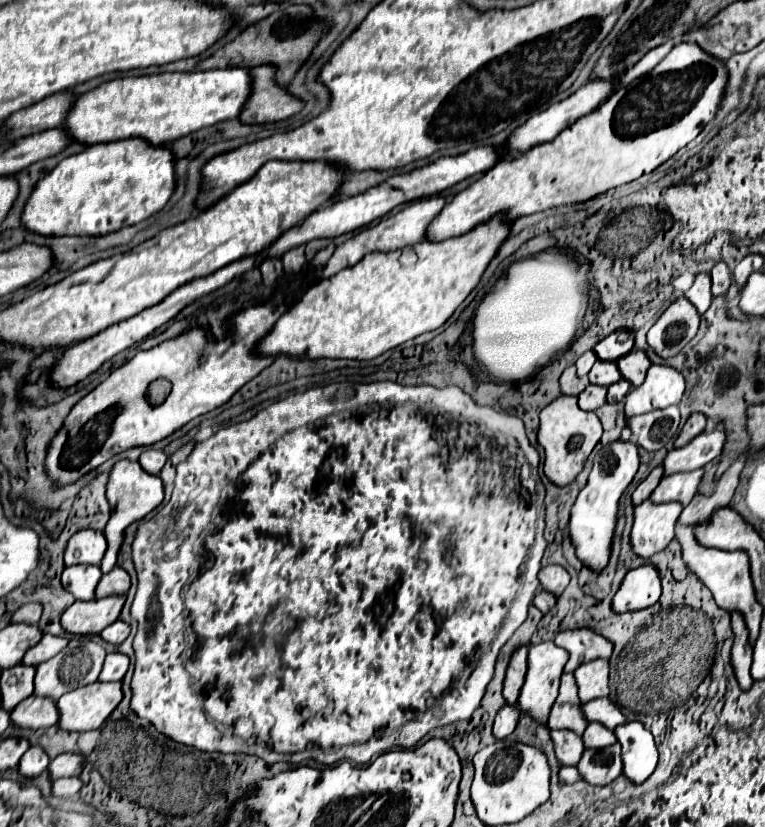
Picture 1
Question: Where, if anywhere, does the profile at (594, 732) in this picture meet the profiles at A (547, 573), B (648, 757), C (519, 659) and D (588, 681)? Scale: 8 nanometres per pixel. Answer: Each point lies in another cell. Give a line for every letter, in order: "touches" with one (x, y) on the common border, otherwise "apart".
A: apart
B: touches (615, 736)
C: apart
D: apart

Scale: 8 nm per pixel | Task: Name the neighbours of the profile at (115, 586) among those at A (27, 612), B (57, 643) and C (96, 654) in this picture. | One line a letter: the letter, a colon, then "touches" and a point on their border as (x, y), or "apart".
A: apart
B: apart
C: apart

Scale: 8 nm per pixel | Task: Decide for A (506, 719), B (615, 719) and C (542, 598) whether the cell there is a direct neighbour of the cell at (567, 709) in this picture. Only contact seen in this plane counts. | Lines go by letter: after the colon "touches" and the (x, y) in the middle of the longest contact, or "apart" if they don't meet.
A: apart
B: touches (583, 713)
C: apart

